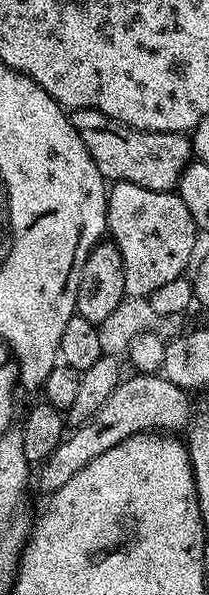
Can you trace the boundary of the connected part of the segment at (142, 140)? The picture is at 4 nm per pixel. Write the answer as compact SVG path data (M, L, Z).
M73 110L70 117L74 132L82 136L82 144L86 144L86 152L90 152L90 160L94 160L98 172L102 172L109 183L129 182L154 192L172 192L179 187L182 172L193 161L188 134L136 130L97 110Z

